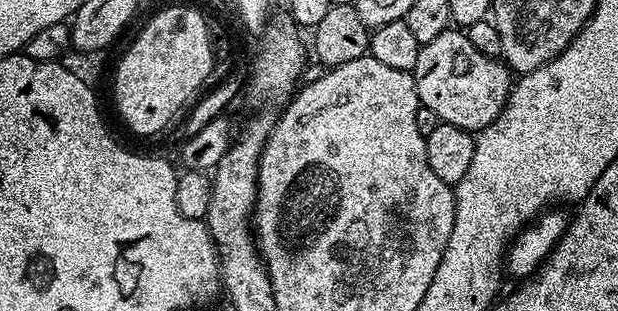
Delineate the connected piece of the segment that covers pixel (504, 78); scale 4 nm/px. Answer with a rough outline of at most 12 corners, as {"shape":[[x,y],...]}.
{"shape":[[449,27],[411,71],[421,105],[479,131],[508,102],[503,60]]}

